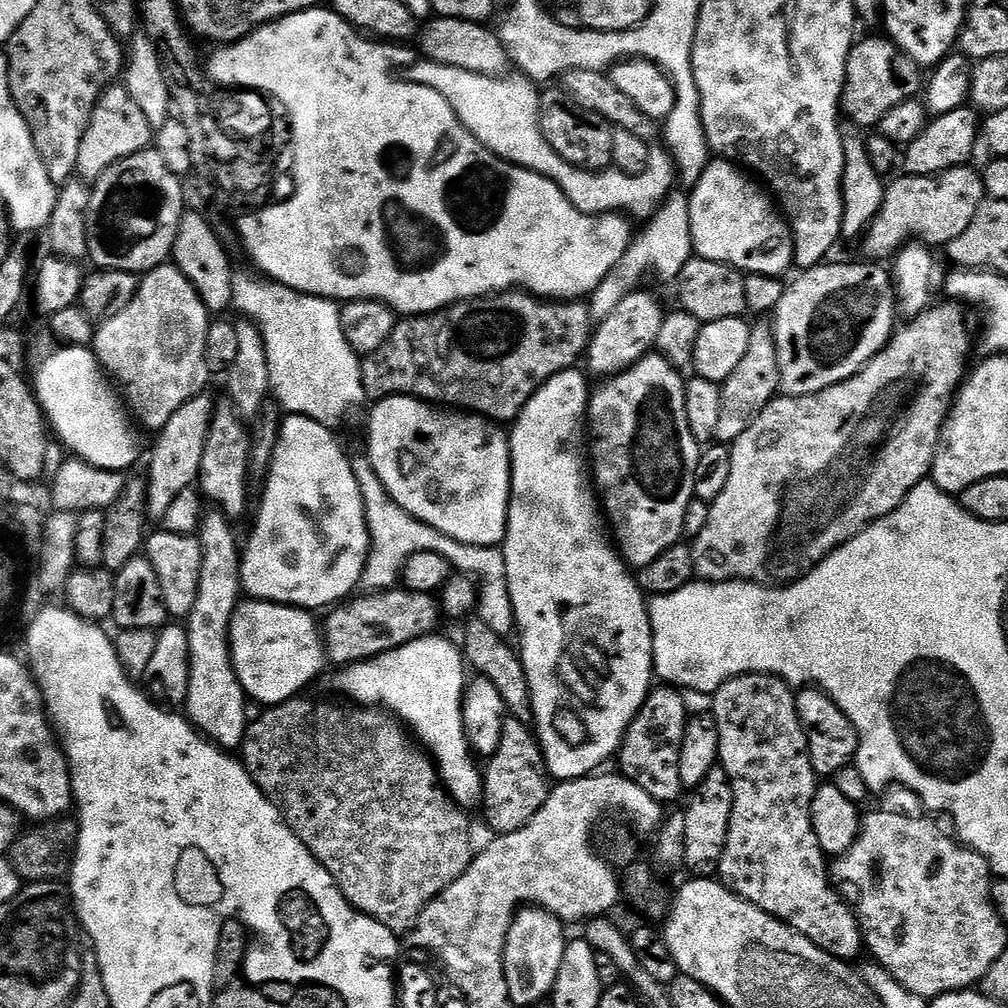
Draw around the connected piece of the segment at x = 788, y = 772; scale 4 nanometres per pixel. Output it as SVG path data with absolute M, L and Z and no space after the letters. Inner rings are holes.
M761 672L733 676L714 693L711 714L718 722L718 764L732 787L732 813L718 865L720 883L814 942L823 952L852 962L862 952L862 937L855 912L841 899L830 879L829 861L814 834L812 803L818 777L810 762L802 722L796 713L796 692L779 676L764 676Z

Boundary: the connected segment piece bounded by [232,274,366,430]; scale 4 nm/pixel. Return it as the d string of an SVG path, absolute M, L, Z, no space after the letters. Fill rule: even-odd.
M240 274L233 275L232 308L240 311L239 315L243 319L252 321L262 334L270 370L271 395L285 413L305 416L327 428L339 429L339 424L360 403L365 403L366 397L360 373L362 360L350 346L350 342L346 342L346 334L342 334L342 318L337 301L327 300L321 296L307 296L304 292L287 288L285 284L259 279Z

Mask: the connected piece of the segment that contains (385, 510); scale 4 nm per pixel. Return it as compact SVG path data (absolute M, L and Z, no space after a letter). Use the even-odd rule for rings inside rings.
M360 454L352 459L352 469L362 492L363 508L366 514L367 530L371 548L368 550L368 561L364 567L363 587L368 590L387 590L401 579L404 563L419 552L442 554L457 573L467 574L482 582L482 591L478 596L479 619L498 623L501 636L508 638L516 628L516 615L508 589L506 578L506 558L499 547L474 546L463 544L449 536L443 536L428 524L414 518L409 512L402 510L382 486L381 480L373 470L372 461L367 455ZM484 580L484 584L483 584Z

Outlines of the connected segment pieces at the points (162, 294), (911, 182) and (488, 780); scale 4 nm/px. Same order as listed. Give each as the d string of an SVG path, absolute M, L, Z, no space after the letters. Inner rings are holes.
M175 263L159 264L157 268L151 268L149 272L143 273L142 279L136 285L136 293L132 295L132 300L126 307L109 316L95 329L94 339L90 345L93 352L96 354L96 360L104 369L105 373L114 381L115 387L122 393L122 399L130 409L131 415L138 421L141 429L149 428L152 434L159 433L161 428L166 426L166 422L170 422L170 418L174 414L174 410L178 410L178 406L182 406L186 402L190 402L190 398L201 395L205 391L204 388L210 379L210 373L206 366L206 334L210 323L210 313L208 307L202 302L202 298L194 290L192 283L187 280Z
M972 166L951 168L937 176L900 174L892 185L889 183L885 187L880 211L863 233L864 252L868 255L865 257L883 261L883 256L891 257L911 240L928 246L947 246L966 230L966 226L970 226L970 218L974 218L978 206L985 199L984 177Z
M505 719L498 750L487 757L484 774L483 819L493 833L522 830L542 810L550 791L550 773L535 731L525 721Z

